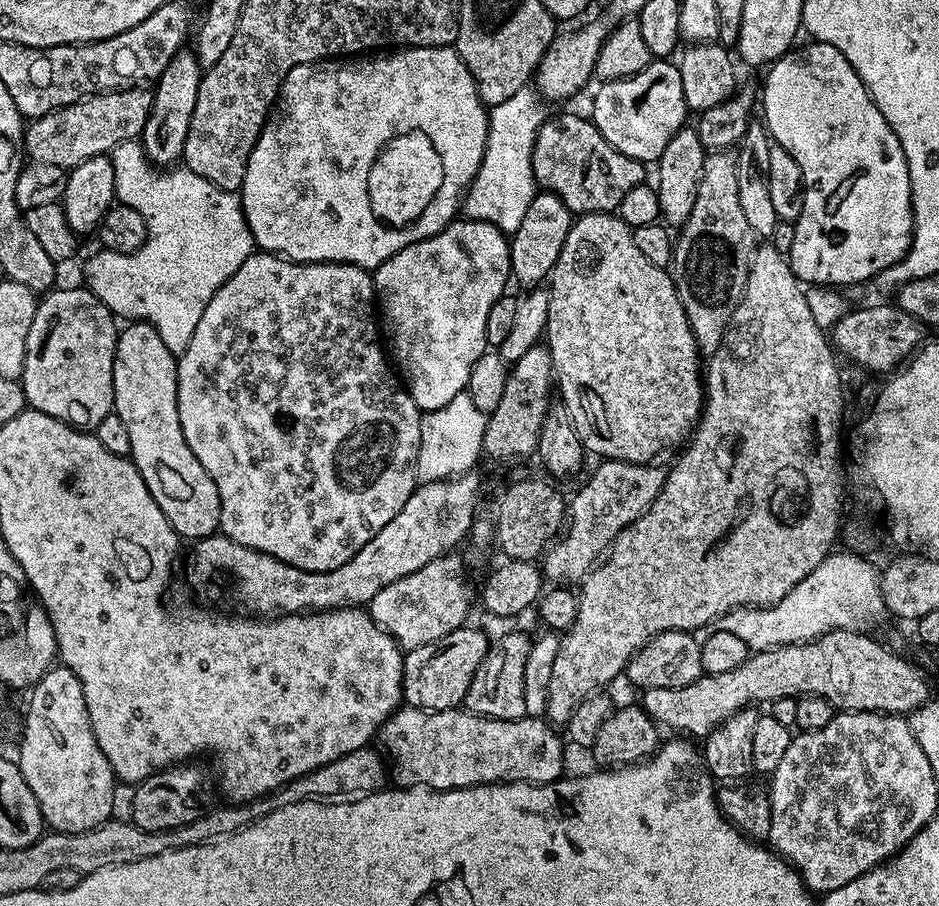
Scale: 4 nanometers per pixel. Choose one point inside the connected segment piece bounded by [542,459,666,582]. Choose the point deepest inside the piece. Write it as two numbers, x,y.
618,493

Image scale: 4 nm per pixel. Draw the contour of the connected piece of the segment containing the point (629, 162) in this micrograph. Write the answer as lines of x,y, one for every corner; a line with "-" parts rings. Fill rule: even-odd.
560,116
557,120
545,119
540,133
536,135
536,145
532,155
532,169
537,185
545,192
553,192
577,217
586,215
587,212
611,212
619,209
622,198
626,193
634,190
634,186
645,183
645,165
641,161
630,158
619,152
597,130
591,119
580,116

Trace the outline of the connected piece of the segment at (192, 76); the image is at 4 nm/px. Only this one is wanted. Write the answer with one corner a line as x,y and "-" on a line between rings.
183,48
176,52
174,58
167,64
166,70
156,81
151,112
140,135
145,156
151,163
170,166
183,157
186,134
189,133
190,118
193,117
201,79
202,65
199,57
191,49

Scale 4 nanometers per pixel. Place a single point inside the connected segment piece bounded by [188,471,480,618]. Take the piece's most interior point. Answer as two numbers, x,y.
438,516

